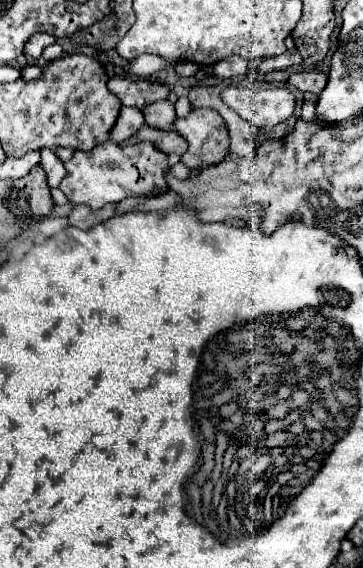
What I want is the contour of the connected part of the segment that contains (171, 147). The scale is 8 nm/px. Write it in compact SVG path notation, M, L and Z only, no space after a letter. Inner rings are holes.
M143 126L137 134L133 134L133 138L125 140L123 144L139 144L139 142L153 142L157 150L161 150L163 154L185 154L187 150L187 142L183 136L179 136L175 130L159 130L153 126Z

